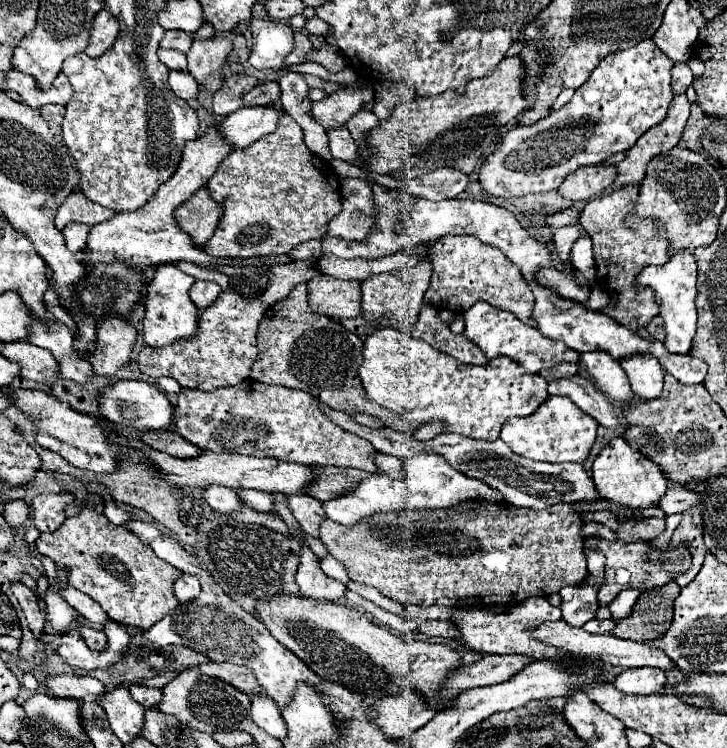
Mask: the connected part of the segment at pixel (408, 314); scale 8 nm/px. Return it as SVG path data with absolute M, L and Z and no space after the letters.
M419 255L419 261L411 269L395 269L391 273L381 273L379 277L369 277L361 283L363 291L363 317L369 321L379 321L381 325L409 333L409 327L417 321L419 309L423 305L423 295L431 279L431 261L427 255Z

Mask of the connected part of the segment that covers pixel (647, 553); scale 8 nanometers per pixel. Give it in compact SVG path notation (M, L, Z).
M599 539L597 549L607 557L605 563L605 581L599 585L599 605L605 607L609 605L621 591L625 589L655 589L661 585L667 585L675 575L681 575L683 571L689 569L691 565L691 553L687 545L675 547L675 549L655 549L651 541L635 541L635 543L625 543L625 541L607 541Z

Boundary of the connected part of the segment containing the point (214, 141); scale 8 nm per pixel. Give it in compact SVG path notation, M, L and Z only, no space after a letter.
M209 127L207 135L189 141L183 149L183 159L179 163L179 169L173 173L169 181L165 181L157 193L147 201L143 207L127 213L117 213L113 219L103 221L89 231L87 239L87 253L91 257L85 257L85 261L97 261L97 263L111 263L113 259L121 259L129 263L135 269L143 269L147 265L161 265L161 263L177 263L177 261L189 261L199 267L207 267L217 271L223 265L239 263L241 259L215 259L209 253L203 253L189 237L183 233L175 221L175 209L187 201L197 189L205 187L209 177L217 171L219 163L231 153L231 147L223 141L221 133L215 127Z

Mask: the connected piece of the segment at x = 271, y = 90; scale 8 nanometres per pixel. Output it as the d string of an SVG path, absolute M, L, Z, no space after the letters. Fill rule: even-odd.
M267 81L253 87L247 95L243 95L243 107L259 107L259 105L275 105L279 103L281 89L277 81Z

